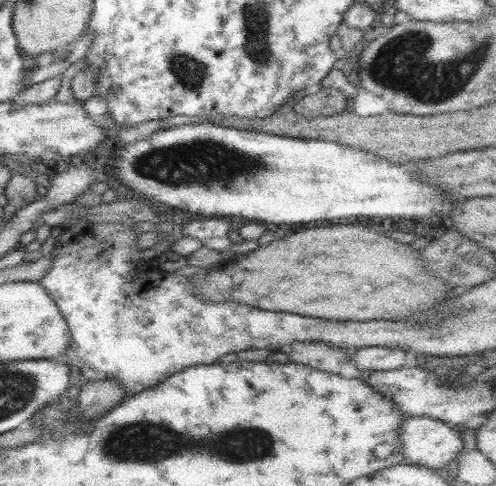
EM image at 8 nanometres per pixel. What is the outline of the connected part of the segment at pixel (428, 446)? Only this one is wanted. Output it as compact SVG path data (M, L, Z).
M429 416L408 417L400 425L399 435L402 455L408 459L408 464L410 465L420 465L420 467L428 467L430 469L443 469L465 450L461 428Z

